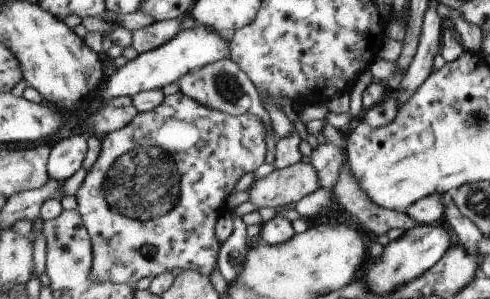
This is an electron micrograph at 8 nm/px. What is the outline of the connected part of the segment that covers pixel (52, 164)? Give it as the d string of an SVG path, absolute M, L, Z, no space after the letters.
M84 134L56 141L47 167L52 180L63 183L74 176L88 158L89 140Z

